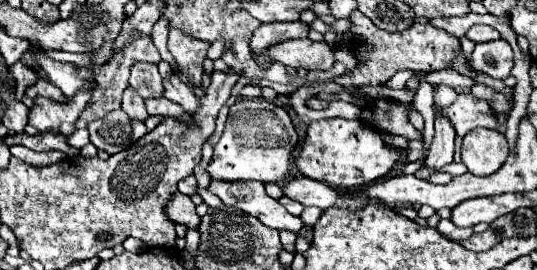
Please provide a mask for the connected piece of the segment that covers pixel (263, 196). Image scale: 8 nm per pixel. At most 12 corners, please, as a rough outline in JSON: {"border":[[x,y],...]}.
{"border":[[210,182],[226,206],[294,234],[304,226],[262,182]]}

